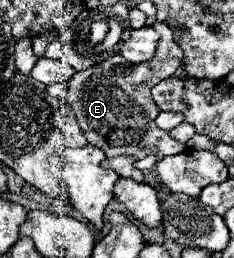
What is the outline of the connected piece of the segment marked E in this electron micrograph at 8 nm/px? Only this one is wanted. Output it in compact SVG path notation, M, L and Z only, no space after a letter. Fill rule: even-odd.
M156 21L153 28L159 32L161 38L149 62L129 64L123 56L115 54L101 64L95 64L83 72L75 72L75 76L69 82L65 100L75 112L87 142L103 148L107 158L119 154L135 156L137 160L149 154L163 158L169 154L179 154L187 148L185 144L179 144L169 136L169 132L163 132L155 124L159 108L155 108L155 102L151 100L151 88L163 78L175 74L175 70L183 62L183 50L175 42L173 32L167 24Z

